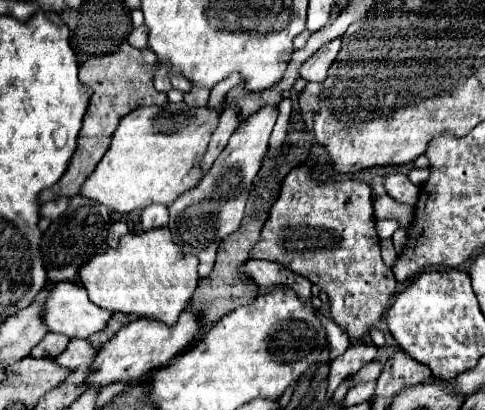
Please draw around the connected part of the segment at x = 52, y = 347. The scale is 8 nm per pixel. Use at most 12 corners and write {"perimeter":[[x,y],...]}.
{"perimeter":[[51,332],[31,350],[33,358],[55,358],[67,336]]}

